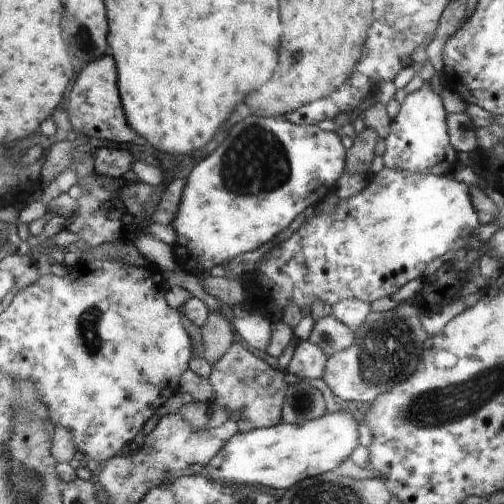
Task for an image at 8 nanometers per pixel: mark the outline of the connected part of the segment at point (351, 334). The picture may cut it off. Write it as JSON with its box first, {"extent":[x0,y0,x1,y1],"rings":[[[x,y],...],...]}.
{"extent":[308,314,356,358],"rings":[[[330,314],[326,318],[314,321],[314,328],[308,340],[320,346],[327,358],[330,358],[334,352],[342,352],[350,348],[354,338],[356,338],[356,330],[350,330]]]}

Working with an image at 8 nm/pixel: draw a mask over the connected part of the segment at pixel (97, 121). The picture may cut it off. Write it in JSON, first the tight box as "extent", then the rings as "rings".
{"extent":[67,56,139,142],"rings":[[[102,56],[94,64],[84,64],[80,74],[74,79],[74,86],[67,96],[67,111],[73,130],[80,135],[110,140],[112,142],[139,142],[138,134],[126,120],[124,110],[120,108],[120,93],[116,84],[116,64],[112,56]]]}

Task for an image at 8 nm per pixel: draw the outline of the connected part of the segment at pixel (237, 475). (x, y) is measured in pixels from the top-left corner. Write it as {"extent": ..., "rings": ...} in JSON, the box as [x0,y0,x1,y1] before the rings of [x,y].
{"extent":[203,410,358,490],"rings":[[[338,410],[338,412],[330,412],[315,418],[314,420],[308,420],[304,424],[288,424],[278,423],[274,426],[264,426],[260,428],[252,428],[244,433],[238,432],[234,434],[228,442],[226,442],[224,448],[206,464],[203,474],[209,473],[207,476],[212,479],[212,482],[216,482],[220,487],[227,486],[258,486],[259,489],[264,490],[288,490],[292,488],[294,484],[302,482],[305,478],[318,476],[328,471],[335,471],[344,462],[354,448],[358,447],[358,420],[352,416],[352,412],[344,412],[344,410]]]}

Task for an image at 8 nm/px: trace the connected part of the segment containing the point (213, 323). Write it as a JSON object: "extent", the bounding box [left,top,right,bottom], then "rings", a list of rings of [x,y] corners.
{"extent":[201,312,237,366],"rings":[[[209,312],[201,328],[204,355],[206,362],[212,366],[226,354],[230,345],[237,339],[233,326],[219,312]]]}

